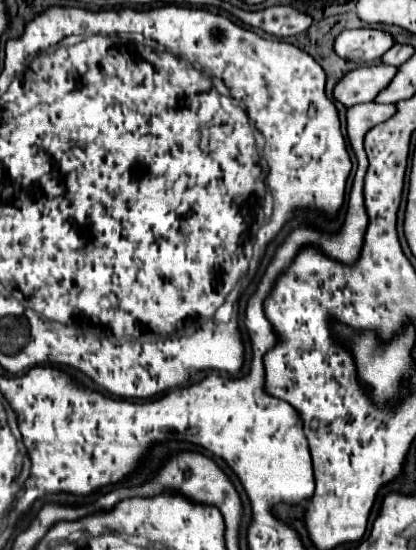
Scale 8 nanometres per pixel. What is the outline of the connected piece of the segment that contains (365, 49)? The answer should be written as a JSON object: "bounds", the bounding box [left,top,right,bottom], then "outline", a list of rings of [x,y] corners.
{"bounds":[335,28,395,64],"outline":[[[377,28],[345,30],[335,40],[335,52],[341,58],[357,64],[379,62],[381,56],[393,46],[395,46],[393,34]]]}

